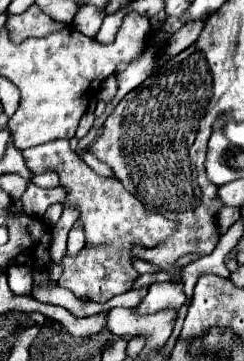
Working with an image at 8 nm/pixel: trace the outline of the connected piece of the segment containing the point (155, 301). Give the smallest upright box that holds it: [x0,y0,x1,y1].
[133,283,185,315]

